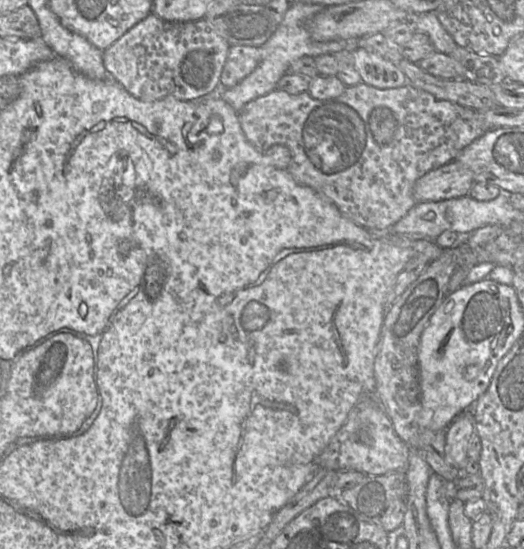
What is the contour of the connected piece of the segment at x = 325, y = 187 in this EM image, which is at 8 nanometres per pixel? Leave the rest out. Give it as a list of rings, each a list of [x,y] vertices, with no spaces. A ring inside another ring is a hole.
[[[365,83],[346,87],[345,91],[338,97],[328,100],[318,100],[313,98],[308,92],[300,94],[288,94],[282,90],[272,92],[249,102],[238,113],[240,125],[246,139],[260,152],[264,153],[273,145],[284,145],[291,153],[291,161],[287,168],[295,182],[299,185],[307,186],[330,200],[340,211],[340,213],[351,221],[366,229],[387,230],[400,221],[416,204],[413,196],[414,184],[429,171],[442,167],[454,161],[459,153],[481,137],[487,131],[486,120],[480,111],[467,108],[456,103],[438,100],[433,95],[425,92],[411,84],[400,88],[378,89]]]

